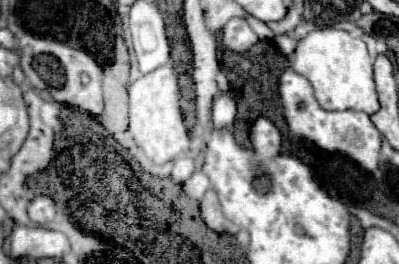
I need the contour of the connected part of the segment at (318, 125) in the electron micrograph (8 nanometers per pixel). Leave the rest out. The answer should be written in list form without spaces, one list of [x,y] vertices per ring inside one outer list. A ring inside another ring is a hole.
[[[285,69],[279,77],[279,95],[283,103],[283,113],[291,131],[291,137],[295,141],[305,139],[315,143],[317,147],[331,151],[331,153],[343,153],[351,157],[355,163],[359,163],[365,171],[375,171],[379,167],[379,149],[381,149],[381,133],[371,123],[367,113],[361,111],[325,111],[319,107],[319,103],[313,97],[313,89],[299,73]]]

